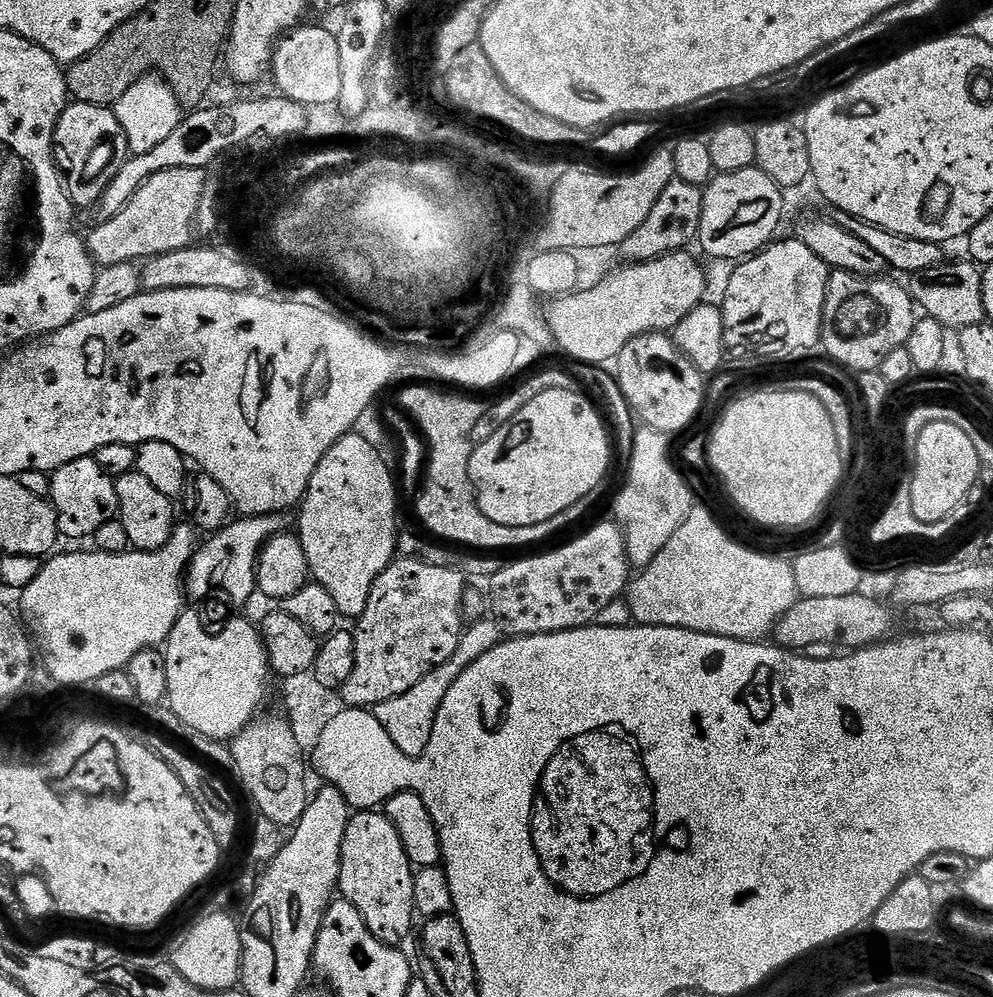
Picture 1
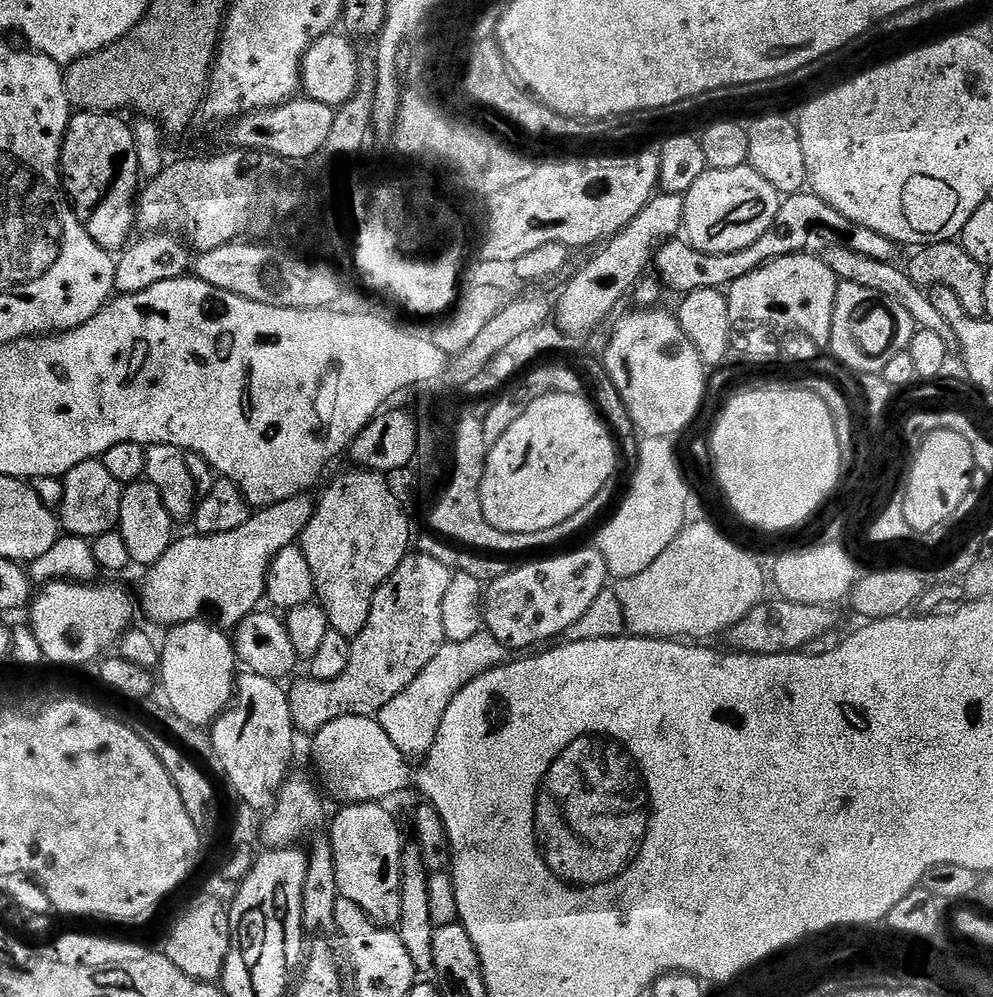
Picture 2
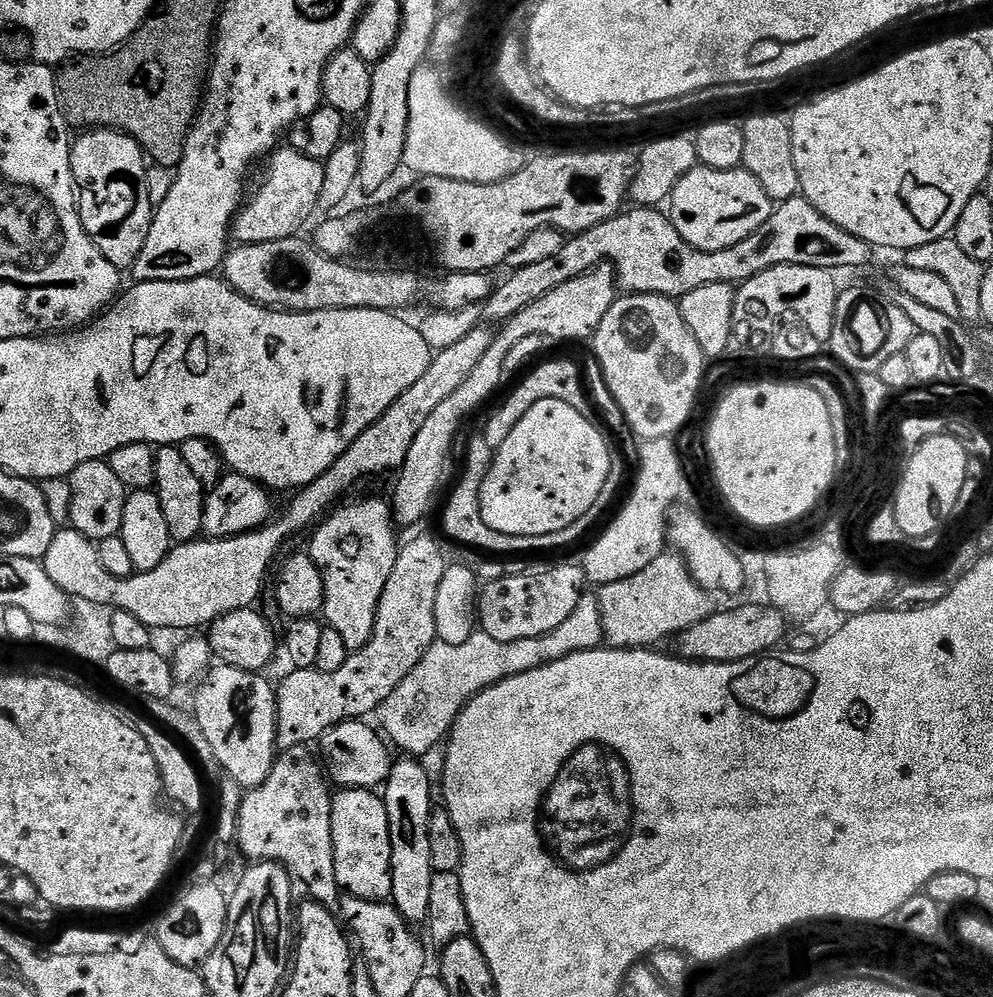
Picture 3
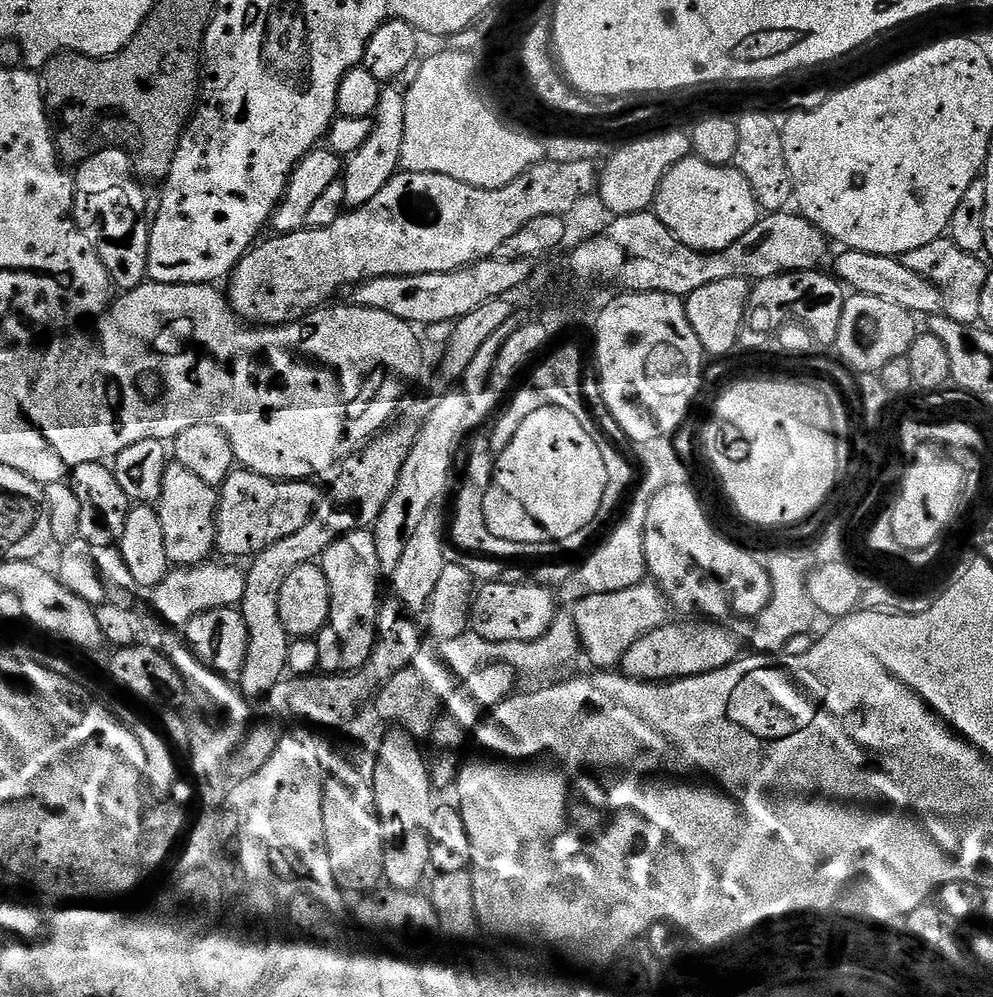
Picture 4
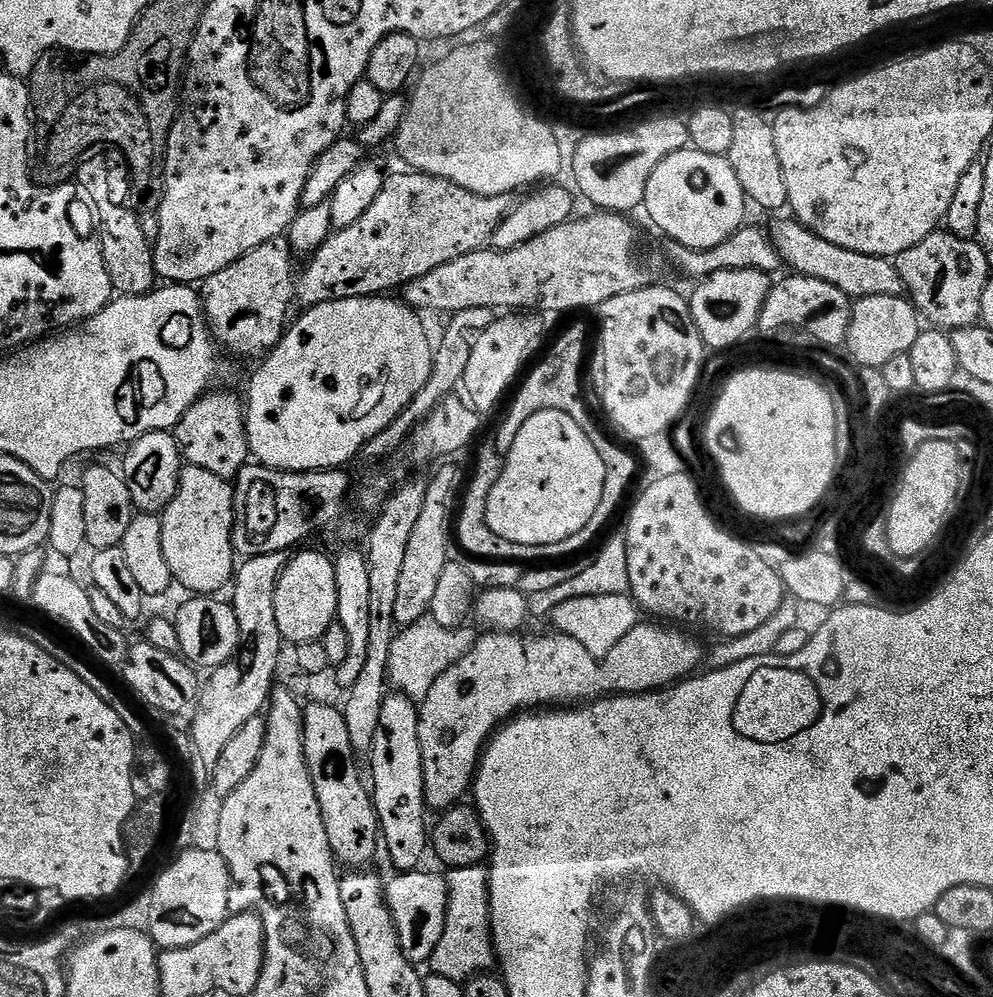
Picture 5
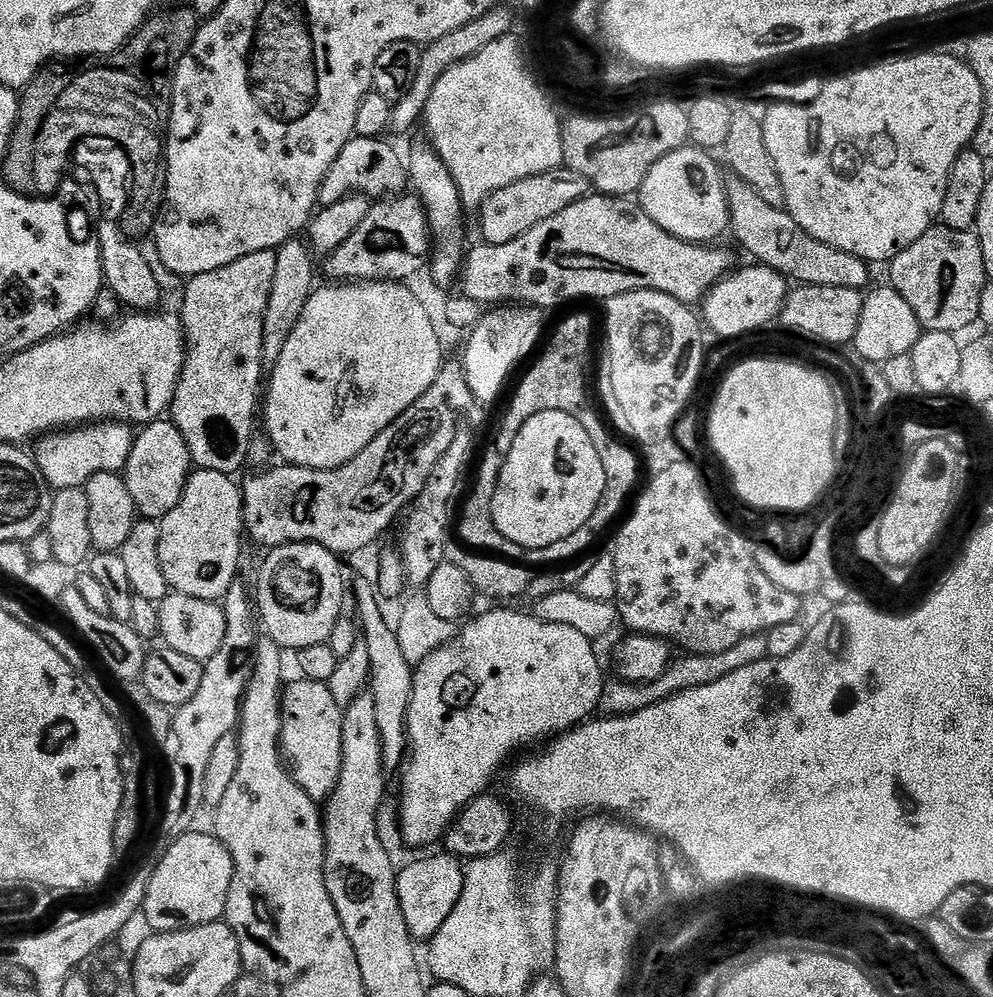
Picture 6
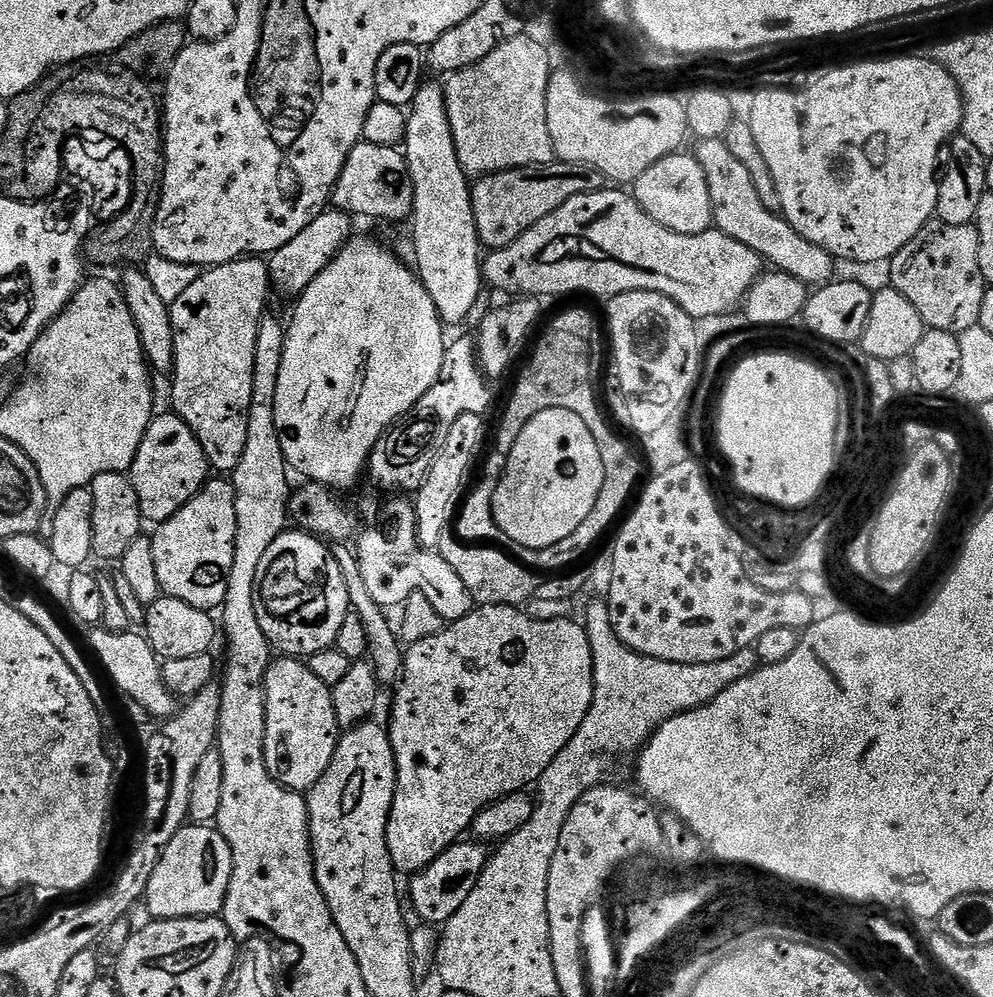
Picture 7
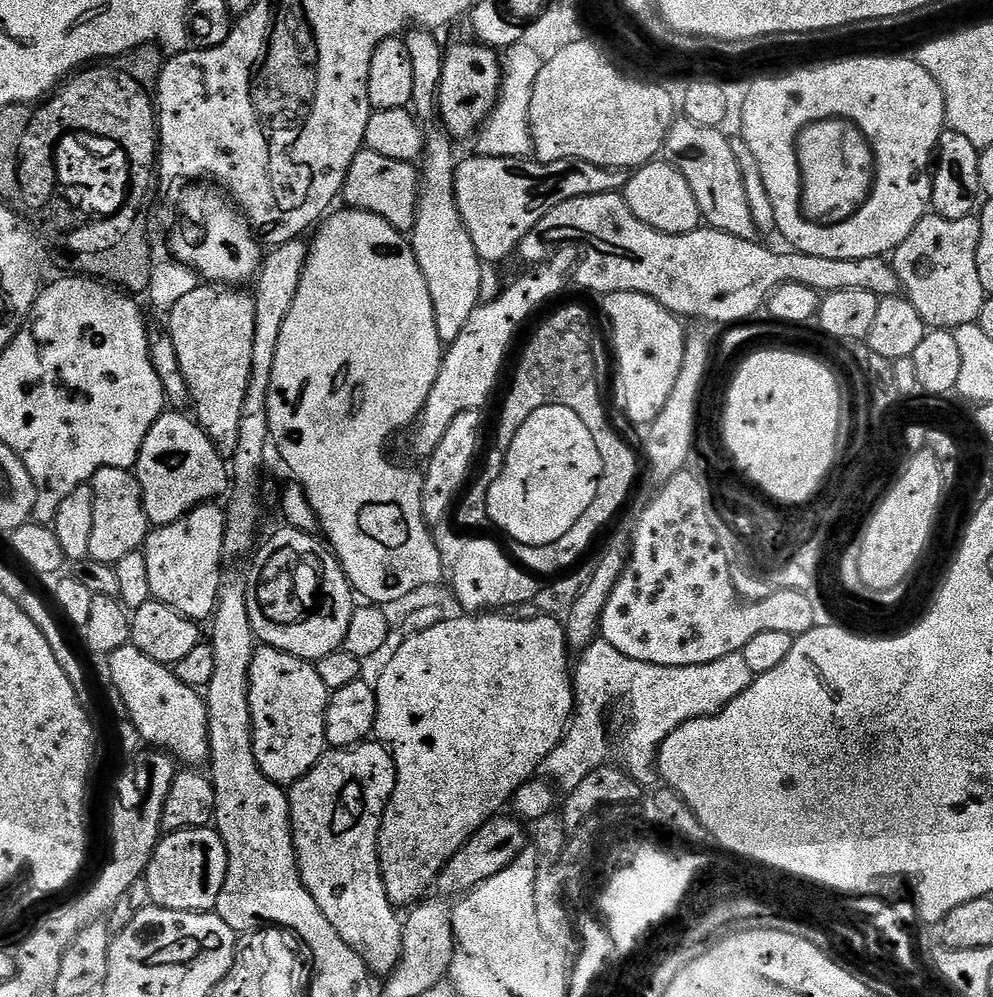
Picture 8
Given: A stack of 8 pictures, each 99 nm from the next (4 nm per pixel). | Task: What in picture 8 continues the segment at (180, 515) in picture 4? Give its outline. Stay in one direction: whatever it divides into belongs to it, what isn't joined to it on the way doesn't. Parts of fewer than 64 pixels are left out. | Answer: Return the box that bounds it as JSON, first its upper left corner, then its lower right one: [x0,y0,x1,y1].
[143,503,228,622]

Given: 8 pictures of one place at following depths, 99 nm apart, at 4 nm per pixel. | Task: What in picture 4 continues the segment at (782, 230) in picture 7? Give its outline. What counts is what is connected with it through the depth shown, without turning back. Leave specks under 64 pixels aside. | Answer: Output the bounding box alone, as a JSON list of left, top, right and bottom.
[835,250,943,316]

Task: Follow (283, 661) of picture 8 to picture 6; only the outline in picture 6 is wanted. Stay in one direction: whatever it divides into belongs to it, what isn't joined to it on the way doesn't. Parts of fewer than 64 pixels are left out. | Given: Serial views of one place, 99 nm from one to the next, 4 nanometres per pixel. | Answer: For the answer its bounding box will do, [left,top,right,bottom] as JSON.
[280,678,344,801]

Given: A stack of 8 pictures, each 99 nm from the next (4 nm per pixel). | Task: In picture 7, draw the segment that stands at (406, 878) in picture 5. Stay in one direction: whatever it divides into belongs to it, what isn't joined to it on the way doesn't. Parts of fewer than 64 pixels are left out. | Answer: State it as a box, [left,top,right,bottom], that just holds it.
[408,838,489,926]

